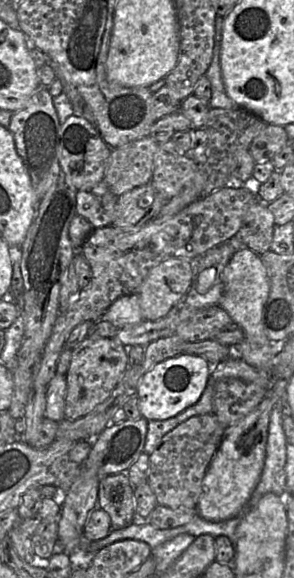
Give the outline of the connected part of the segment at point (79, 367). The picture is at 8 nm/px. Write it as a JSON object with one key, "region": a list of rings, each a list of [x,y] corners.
{"region":[[[85,338],[73,350],[69,368],[65,374],[65,418],[75,420],[89,414],[105,401],[128,368],[126,347],[116,338]]]}

